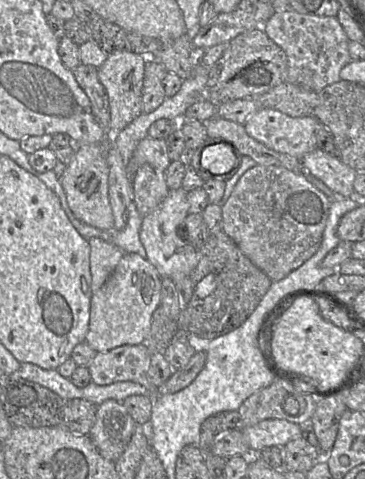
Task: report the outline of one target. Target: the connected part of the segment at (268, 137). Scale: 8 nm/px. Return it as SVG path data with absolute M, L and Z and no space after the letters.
M260 108L245 121L243 126L250 137L267 148L301 160L304 155L316 148L314 131L317 123L319 122L313 115L291 117L275 109Z

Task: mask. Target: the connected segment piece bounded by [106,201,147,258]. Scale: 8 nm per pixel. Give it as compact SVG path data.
M134 201L129 205L126 225L121 230L109 229L111 243L120 248L124 253L137 253L147 258L145 249L140 241L140 228L142 216L139 214Z

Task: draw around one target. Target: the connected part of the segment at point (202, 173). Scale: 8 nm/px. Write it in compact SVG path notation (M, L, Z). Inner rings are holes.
M207 138L192 155L190 166L203 181L227 181L237 171L240 155L228 143Z

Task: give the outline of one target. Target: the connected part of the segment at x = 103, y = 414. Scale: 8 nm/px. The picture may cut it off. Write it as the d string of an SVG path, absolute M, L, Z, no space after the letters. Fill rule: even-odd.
M108 399L97 406L89 437L105 459L115 462L137 427L137 423L121 402Z

